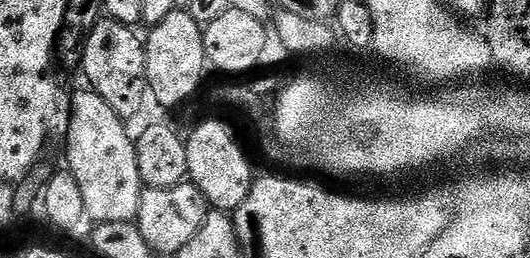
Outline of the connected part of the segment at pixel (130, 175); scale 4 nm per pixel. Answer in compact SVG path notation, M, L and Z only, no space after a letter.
M82 87L76 93L70 94L71 99L71 118L67 123L65 136L67 136L67 165L66 172L73 175L73 179L77 179L77 187L81 187L81 196L85 203L85 211L87 212L86 220L91 223L125 223L126 221L134 221L137 215L137 207L141 203L141 195L144 191L143 180L141 179L141 171L137 171L137 151L132 134L127 134L124 118L117 115L117 111L113 111L113 107L109 107L109 103L105 103L105 99L101 99L101 95L97 95L94 89L90 87Z

